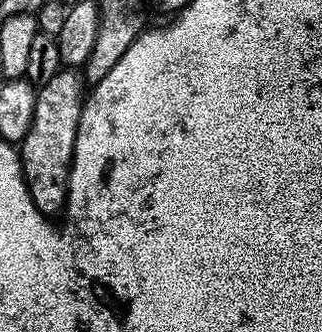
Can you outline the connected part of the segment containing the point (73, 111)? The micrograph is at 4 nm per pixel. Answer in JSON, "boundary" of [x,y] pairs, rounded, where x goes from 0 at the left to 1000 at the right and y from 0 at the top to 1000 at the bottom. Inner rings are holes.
{"boundary":[[[186,211],[152,247],[115,265],[102,367],[90,367],[90,392],[53,446],[53,494],[71,521],[90,596],[102,596],[102,620],[149,657],[171,657],[180,639],[186,648],[208,620],[208,551],[261,298],[261,232],[233,211]]]}

